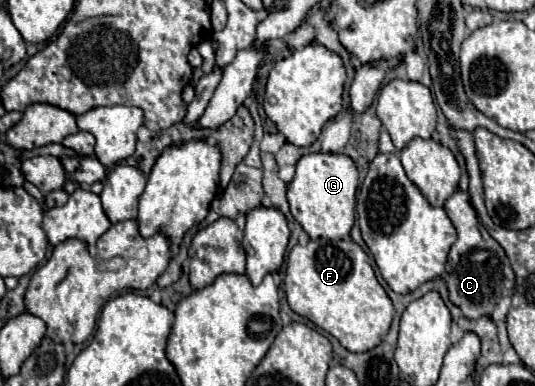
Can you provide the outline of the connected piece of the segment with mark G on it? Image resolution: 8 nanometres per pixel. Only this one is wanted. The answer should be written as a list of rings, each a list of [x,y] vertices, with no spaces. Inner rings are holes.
[[[324,152],[308,154],[298,160],[296,176],[288,184],[290,212],[312,240],[344,240],[350,236],[356,220],[356,188],[358,170],[348,156]]]

